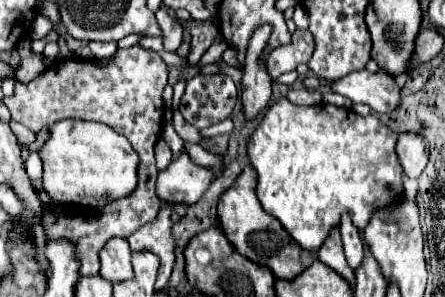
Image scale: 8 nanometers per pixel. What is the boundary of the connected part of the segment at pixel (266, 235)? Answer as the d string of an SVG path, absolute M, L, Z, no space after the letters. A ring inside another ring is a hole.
M246 166L242 174L236 178L236 182L220 196L218 222L226 238L234 244L234 248L242 256L250 258L256 264L268 266L276 278L292 280L292 276L298 276L316 258L314 252L302 250L302 266L300 266L300 246L284 232L282 224L274 216L268 216L268 212L260 208L260 200L256 200L256 172L252 172L250 166Z

